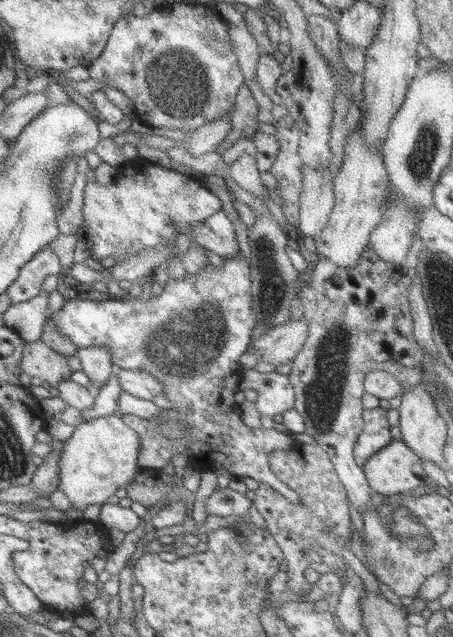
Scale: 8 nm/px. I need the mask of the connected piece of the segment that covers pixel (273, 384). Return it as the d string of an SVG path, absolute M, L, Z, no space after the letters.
M254 368L241 369L237 388L254 390L256 400L254 406L262 416L274 417L292 409L294 393L287 375L277 371L258 372Z

